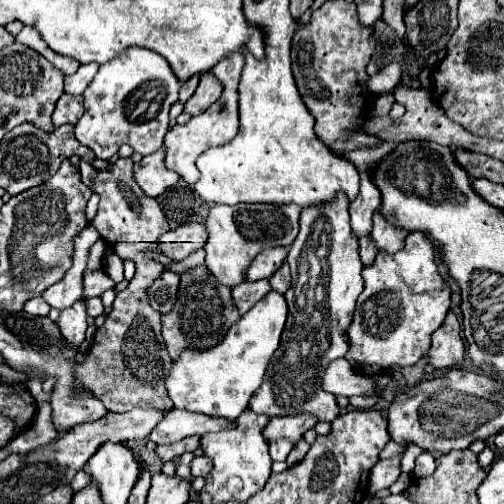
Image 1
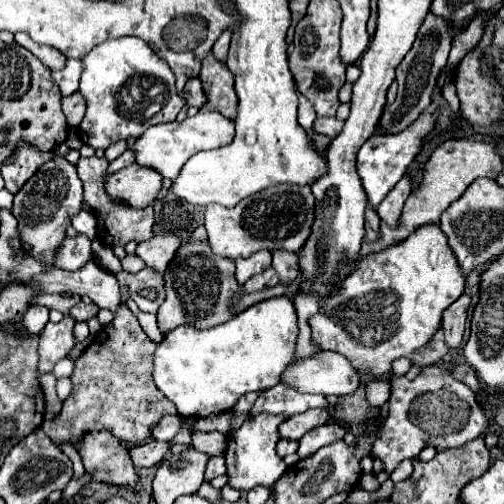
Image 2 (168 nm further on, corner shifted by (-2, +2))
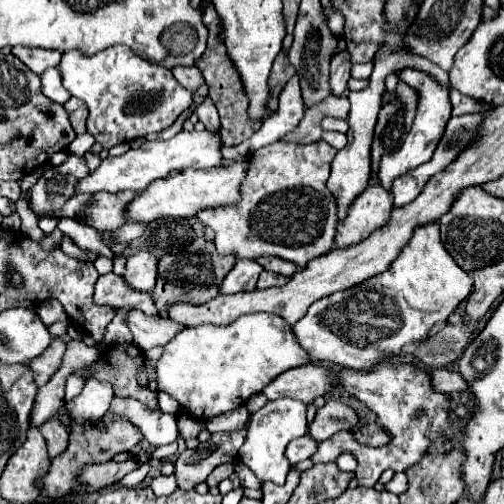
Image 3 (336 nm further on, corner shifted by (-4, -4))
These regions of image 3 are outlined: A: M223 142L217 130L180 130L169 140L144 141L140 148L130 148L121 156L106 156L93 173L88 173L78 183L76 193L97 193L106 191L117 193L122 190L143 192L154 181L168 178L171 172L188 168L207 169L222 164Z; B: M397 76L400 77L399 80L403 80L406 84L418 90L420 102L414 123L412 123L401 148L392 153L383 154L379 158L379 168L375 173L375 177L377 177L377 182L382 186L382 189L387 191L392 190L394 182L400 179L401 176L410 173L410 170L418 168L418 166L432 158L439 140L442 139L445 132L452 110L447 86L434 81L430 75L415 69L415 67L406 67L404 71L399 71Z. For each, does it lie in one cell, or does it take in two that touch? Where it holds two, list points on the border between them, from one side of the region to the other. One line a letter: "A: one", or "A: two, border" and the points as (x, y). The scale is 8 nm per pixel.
A: one
B: one

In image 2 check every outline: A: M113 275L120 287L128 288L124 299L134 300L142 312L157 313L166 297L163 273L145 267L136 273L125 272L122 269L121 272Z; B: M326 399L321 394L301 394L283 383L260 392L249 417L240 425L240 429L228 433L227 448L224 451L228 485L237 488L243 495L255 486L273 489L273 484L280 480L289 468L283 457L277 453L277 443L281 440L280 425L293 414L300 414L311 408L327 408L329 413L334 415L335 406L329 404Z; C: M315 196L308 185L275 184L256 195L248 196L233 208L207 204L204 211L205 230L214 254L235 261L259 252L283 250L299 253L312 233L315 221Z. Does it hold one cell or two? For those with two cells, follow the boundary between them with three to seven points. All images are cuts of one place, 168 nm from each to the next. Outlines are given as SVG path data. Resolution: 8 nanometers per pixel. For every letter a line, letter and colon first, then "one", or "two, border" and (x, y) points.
A: one
B: two, border (249, 415), (267, 411), (288, 416)
C: one

